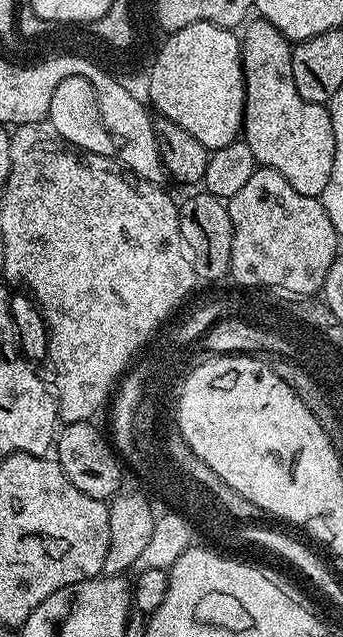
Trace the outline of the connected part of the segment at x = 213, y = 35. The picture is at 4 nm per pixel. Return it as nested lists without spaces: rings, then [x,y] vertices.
[[[216,23],[185,25],[185,29],[170,32],[160,42],[159,52],[149,70],[150,106],[156,112],[159,110],[162,118],[173,121],[173,125],[181,125],[185,133],[197,137],[197,141],[201,141],[208,152],[236,142],[243,130],[243,102],[247,89],[243,85],[243,48],[240,36],[235,34],[234,30],[219,27]]]

